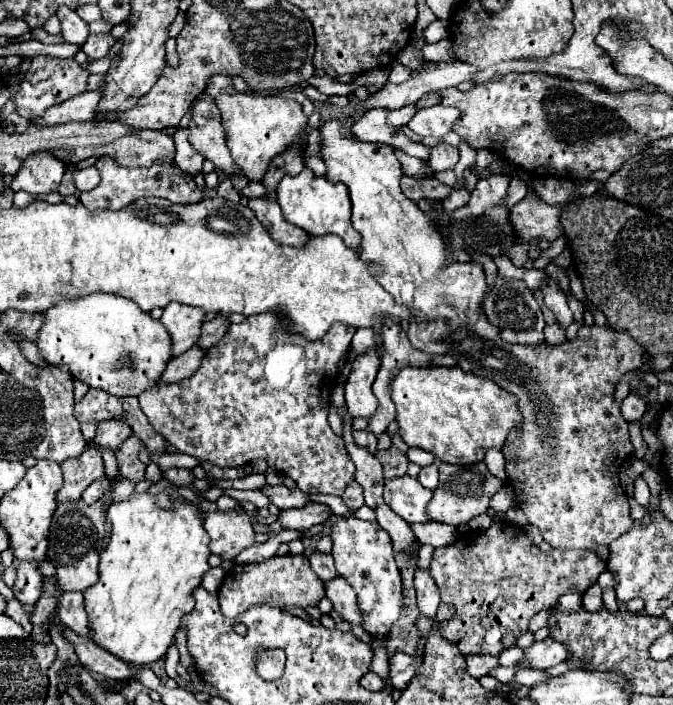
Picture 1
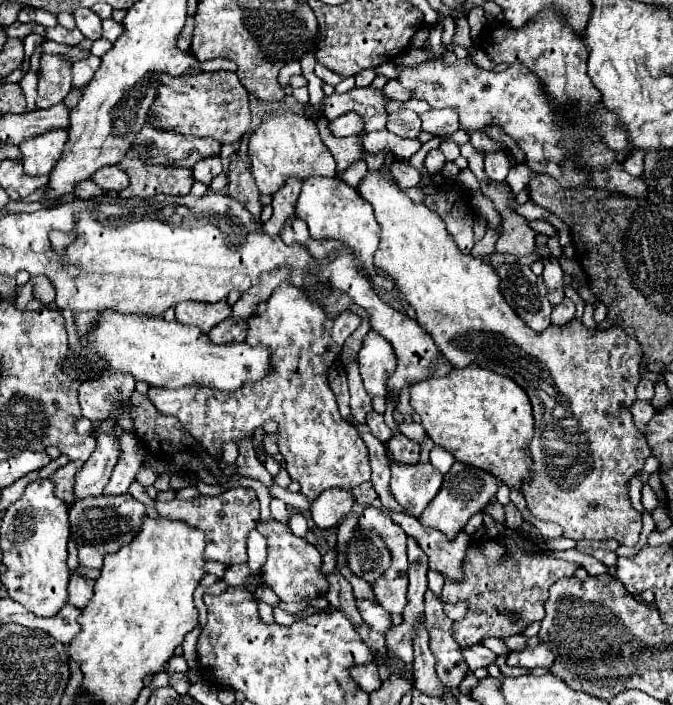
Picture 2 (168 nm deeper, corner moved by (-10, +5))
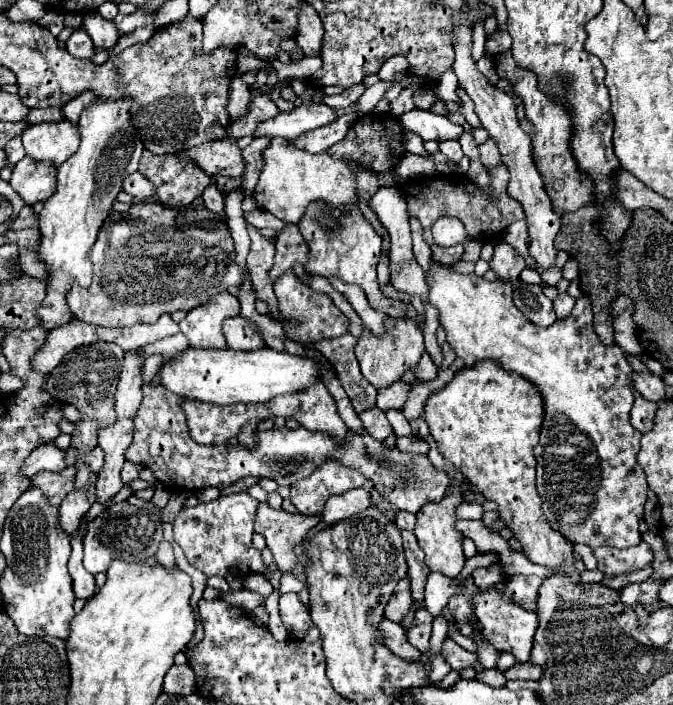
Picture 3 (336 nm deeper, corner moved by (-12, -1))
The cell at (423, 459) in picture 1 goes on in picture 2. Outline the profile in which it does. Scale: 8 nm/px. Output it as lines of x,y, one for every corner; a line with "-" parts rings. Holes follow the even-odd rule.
398,422
396,424
398,426
398,430
404,434
404,436
408,436
410,440
416,440
416,442
424,442
424,438
426,438
426,432
422,430
422,424
416,424
416,422

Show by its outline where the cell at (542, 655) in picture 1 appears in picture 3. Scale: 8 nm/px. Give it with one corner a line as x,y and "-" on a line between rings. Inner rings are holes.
532,662
516,664
504,672
504,676
508,680
538,680
540,674
542,674
542,668
538,664
532,664

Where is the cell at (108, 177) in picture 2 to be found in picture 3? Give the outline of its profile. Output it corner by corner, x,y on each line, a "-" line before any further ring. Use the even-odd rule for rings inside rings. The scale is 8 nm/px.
134,172
130,176
126,176
122,190
130,196
134,196
138,202
144,202
148,198
152,198
152,182
148,182
144,176
140,176
140,172

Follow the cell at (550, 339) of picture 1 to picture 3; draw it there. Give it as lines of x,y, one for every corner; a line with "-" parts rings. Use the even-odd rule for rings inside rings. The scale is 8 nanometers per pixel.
560,294
560,296
554,300
554,310
556,310
558,320
562,320
562,318
570,316
572,306
574,306
574,298
572,298
570,294

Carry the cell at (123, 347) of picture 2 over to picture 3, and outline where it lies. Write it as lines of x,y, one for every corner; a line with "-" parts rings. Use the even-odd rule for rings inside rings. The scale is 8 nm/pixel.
188,346
186,350
170,356
160,366
156,378
164,388
168,388
170,392
182,398
228,406
238,402
244,402
244,404
266,402
280,394
304,390
320,378
320,372
314,360
302,358
302,356
290,356
286,352
278,352
268,346
254,352
242,352
232,348
216,350
216,348

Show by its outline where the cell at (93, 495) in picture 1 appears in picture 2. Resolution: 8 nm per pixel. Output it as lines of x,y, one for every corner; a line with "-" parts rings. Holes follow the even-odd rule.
122,434
122,454
112,472
110,482
104,488
104,494
128,492
128,486
134,482
144,462
144,456
146,456
146,450
136,434

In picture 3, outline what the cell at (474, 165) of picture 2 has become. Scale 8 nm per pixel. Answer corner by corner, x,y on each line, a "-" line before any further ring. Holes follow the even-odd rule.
410,110
402,114
398,120
404,128
418,132
422,140
436,140
436,142
458,140
464,132
462,126
452,124
446,116
438,116
428,110

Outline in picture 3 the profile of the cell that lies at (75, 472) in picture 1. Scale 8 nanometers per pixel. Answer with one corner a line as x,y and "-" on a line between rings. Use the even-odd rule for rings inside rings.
70,466
62,472
40,472
40,476
32,478
32,484
38,486
54,506
60,506
66,494
74,488
76,482
76,466

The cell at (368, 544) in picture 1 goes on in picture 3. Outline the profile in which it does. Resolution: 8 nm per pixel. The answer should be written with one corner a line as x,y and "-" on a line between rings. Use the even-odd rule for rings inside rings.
404,576
398,584
396,590
390,598
390,602
386,604
384,616
392,622
400,622
400,616
404,616
404,612
408,612
408,604
412,604
412,594
410,594
410,578

